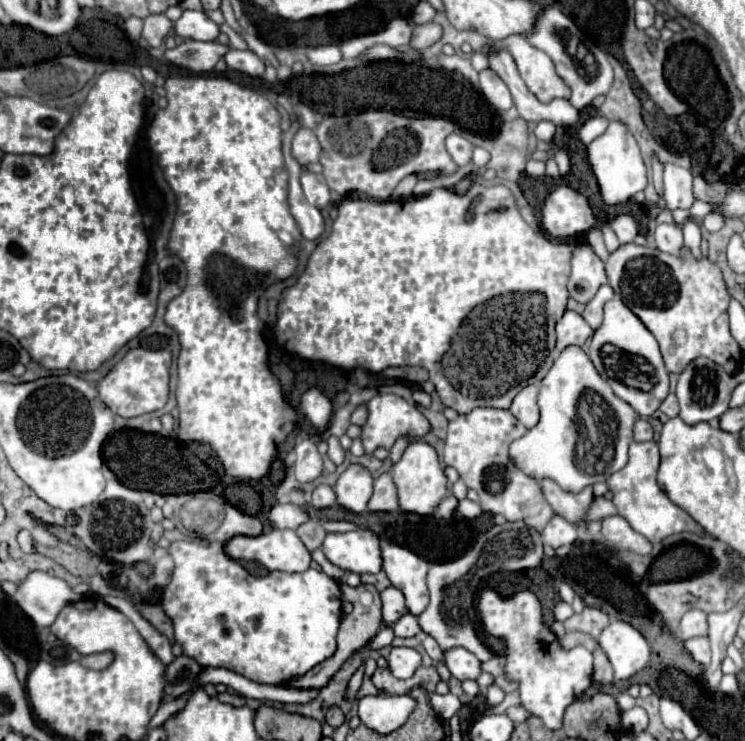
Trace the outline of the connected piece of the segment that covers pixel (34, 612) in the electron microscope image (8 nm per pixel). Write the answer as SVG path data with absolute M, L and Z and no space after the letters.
M31 571L13 595L13 601L33 619L37 627L51 627L57 613L67 603L79 599L81 595L77 595L63 579L45 571Z

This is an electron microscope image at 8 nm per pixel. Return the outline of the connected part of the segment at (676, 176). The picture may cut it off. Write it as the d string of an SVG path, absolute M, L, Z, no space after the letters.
M665 165L663 173L663 191L665 191L665 203L669 209L691 209L695 203L693 195L693 173L683 167Z

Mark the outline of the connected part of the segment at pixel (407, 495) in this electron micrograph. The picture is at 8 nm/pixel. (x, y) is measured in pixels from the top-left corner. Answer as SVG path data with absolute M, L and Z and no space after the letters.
M411 441L405 449L401 461L393 465L391 477L397 485L397 499L399 509L405 513L419 513L419 515L433 515L437 505L449 495L447 491L447 477L443 475L443 467L439 465L437 453L431 445L423 441Z

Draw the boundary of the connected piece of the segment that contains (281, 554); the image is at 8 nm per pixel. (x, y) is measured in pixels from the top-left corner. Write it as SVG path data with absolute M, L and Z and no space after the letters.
M271 529L257 537L233 537L225 543L225 553L235 561L257 561L269 571L307 571L311 565L311 553L303 545L303 541L299 541L299 535L293 529Z

